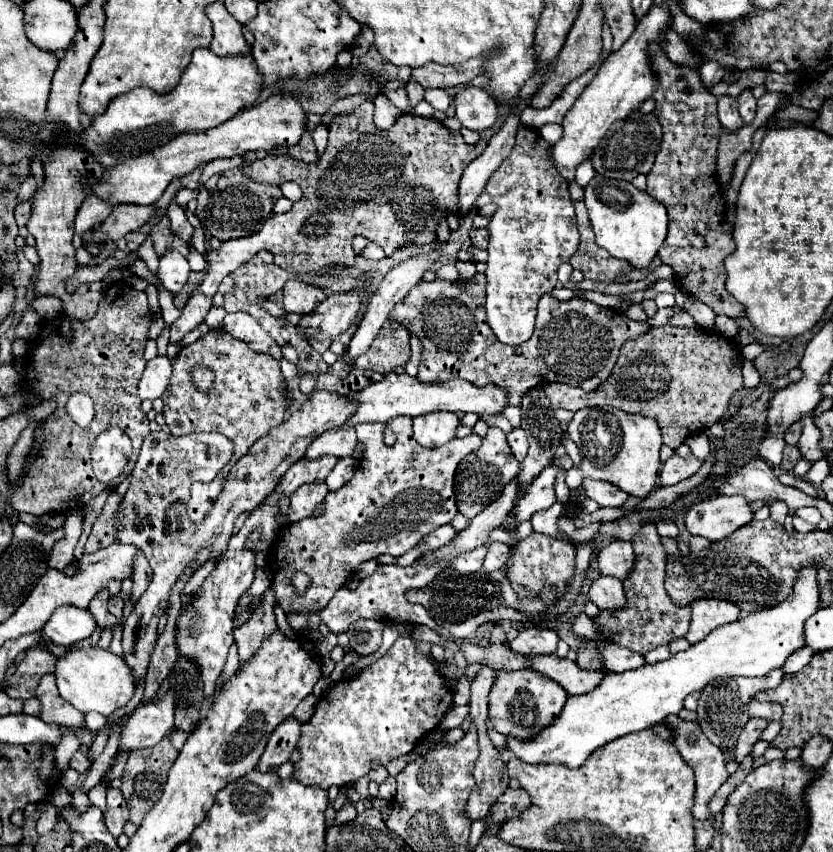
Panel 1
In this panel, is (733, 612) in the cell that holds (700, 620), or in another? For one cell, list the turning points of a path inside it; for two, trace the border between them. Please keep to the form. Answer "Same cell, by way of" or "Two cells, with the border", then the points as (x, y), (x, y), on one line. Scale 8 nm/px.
Same cell, by way of (716, 613)

